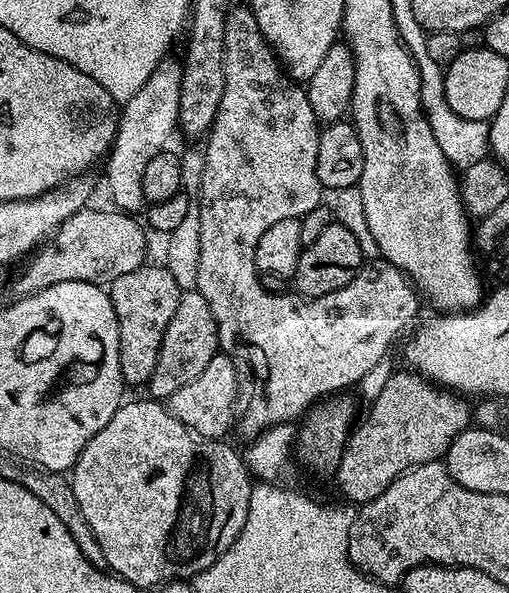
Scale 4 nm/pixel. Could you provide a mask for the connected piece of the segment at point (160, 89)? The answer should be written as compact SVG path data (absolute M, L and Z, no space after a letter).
M173 56L162 58L151 72L147 84L123 103L117 120L117 134L113 145L104 159L105 182L109 185L109 194L113 197L112 205L121 212L137 212L146 205L143 196L143 172L155 156L159 156L178 133L177 117L179 116L179 88L181 87L182 63Z

